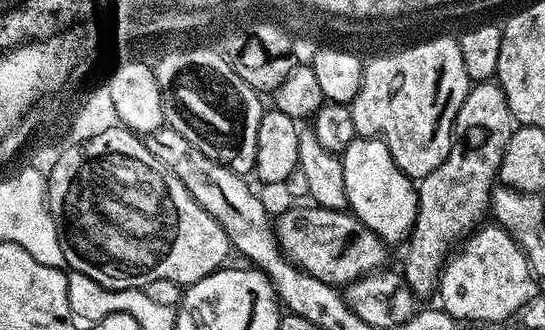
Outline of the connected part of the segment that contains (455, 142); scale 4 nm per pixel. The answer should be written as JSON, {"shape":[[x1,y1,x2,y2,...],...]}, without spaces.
{"shape":[[473,83,452,123,452,145,446,162,418,184,416,225,406,242,404,264,400,266,401,276,418,298,435,293,443,265,451,253,450,246,469,235,489,211,502,154,513,131,512,111,499,83]]}

